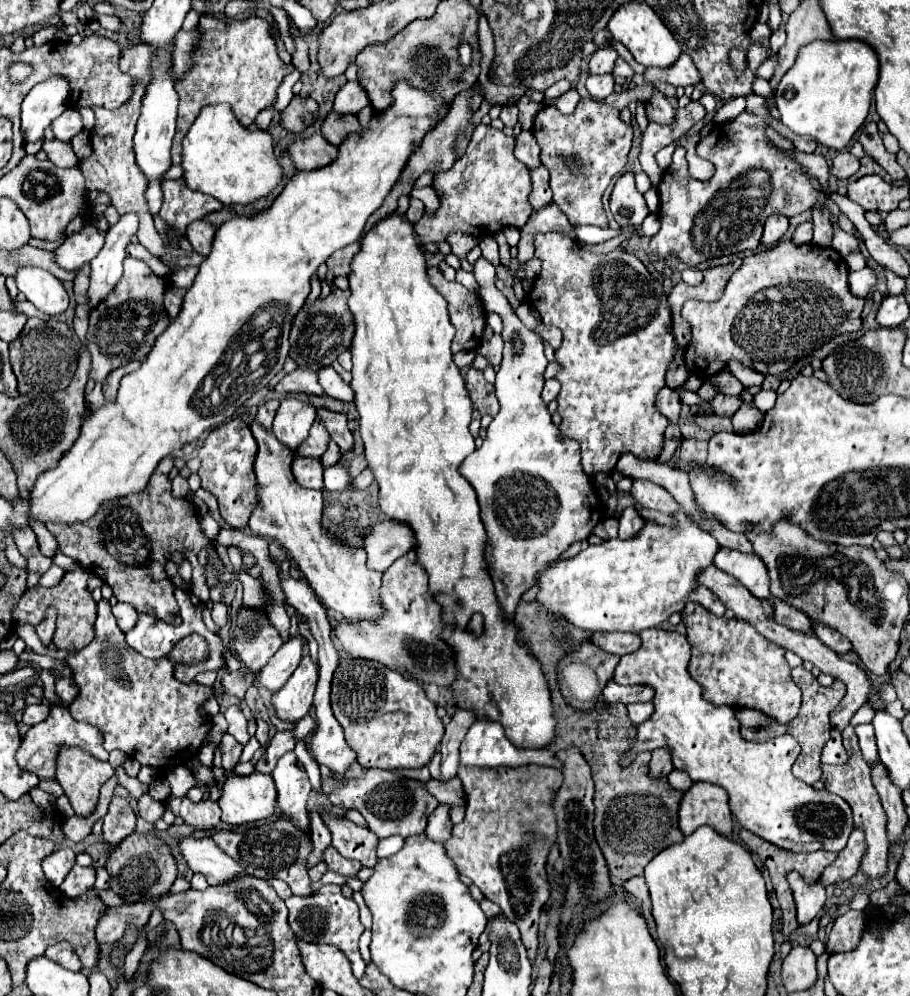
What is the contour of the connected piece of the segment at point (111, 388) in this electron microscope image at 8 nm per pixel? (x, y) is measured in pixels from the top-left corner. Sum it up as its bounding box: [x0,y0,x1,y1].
[104,360,140,402]

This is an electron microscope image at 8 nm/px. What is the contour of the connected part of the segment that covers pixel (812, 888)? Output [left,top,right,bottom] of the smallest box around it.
[786,872,826,924]

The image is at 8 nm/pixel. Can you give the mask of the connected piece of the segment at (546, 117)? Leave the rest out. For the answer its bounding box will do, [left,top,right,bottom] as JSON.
[532,98,632,228]

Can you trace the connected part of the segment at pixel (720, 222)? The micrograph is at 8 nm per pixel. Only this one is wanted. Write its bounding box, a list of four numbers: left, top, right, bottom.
[650,110,838,266]

